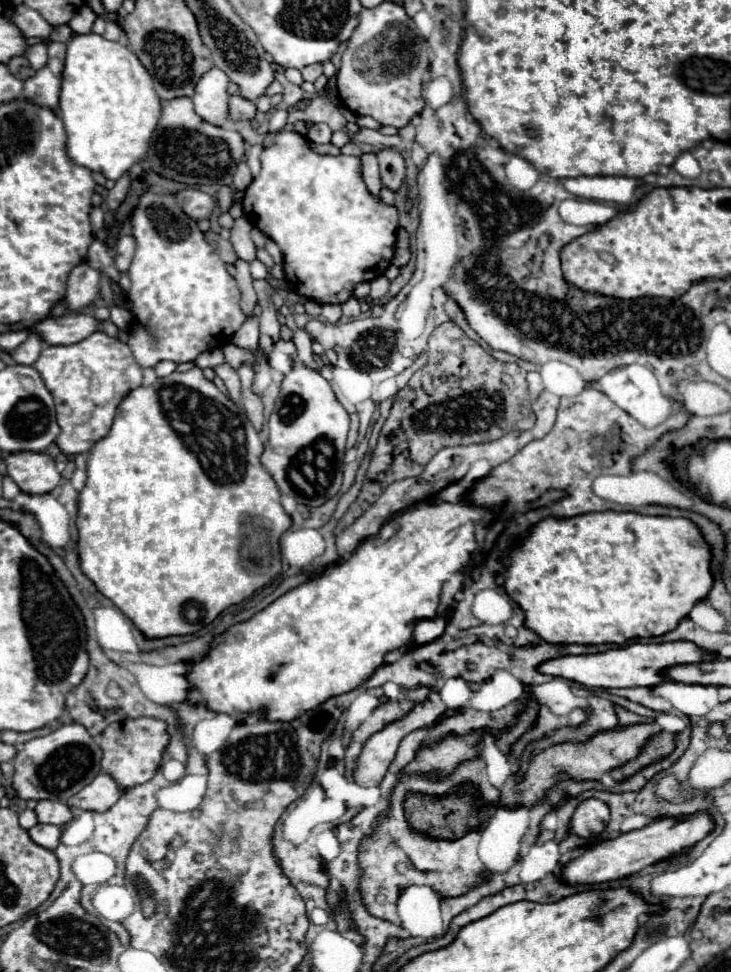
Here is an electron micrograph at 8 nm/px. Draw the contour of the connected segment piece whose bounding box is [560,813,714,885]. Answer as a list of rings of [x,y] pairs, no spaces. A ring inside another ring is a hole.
[[[696,813],[682,819],[658,819],[642,829],[622,833],[616,839],[604,839],[584,849],[580,857],[574,857],[562,865],[560,879],[562,883],[570,883],[570,885],[594,885],[594,883],[616,881],[680,853],[682,849],[704,839],[712,829],[714,829],[714,823],[708,813]]]

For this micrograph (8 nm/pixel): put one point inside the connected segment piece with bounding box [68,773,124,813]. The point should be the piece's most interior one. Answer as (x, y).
(102, 793)

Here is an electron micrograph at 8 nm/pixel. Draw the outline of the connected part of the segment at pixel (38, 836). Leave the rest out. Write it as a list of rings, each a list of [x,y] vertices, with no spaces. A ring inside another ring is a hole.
[[[38,823],[36,827],[32,827],[28,831],[28,835],[30,835],[30,839],[34,843],[38,843],[40,847],[46,847],[50,851],[54,851],[58,847],[58,843],[60,843],[60,827],[56,827],[56,825]]]

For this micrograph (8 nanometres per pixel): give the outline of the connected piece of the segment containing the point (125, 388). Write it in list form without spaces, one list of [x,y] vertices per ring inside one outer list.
[[[94,331],[74,345],[44,347],[34,367],[54,395],[60,427],[56,445],[64,455],[86,453],[98,439],[104,439],[112,427],[118,403],[128,391],[142,385],[142,367],[134,361],[130,347],[104,331]]]

